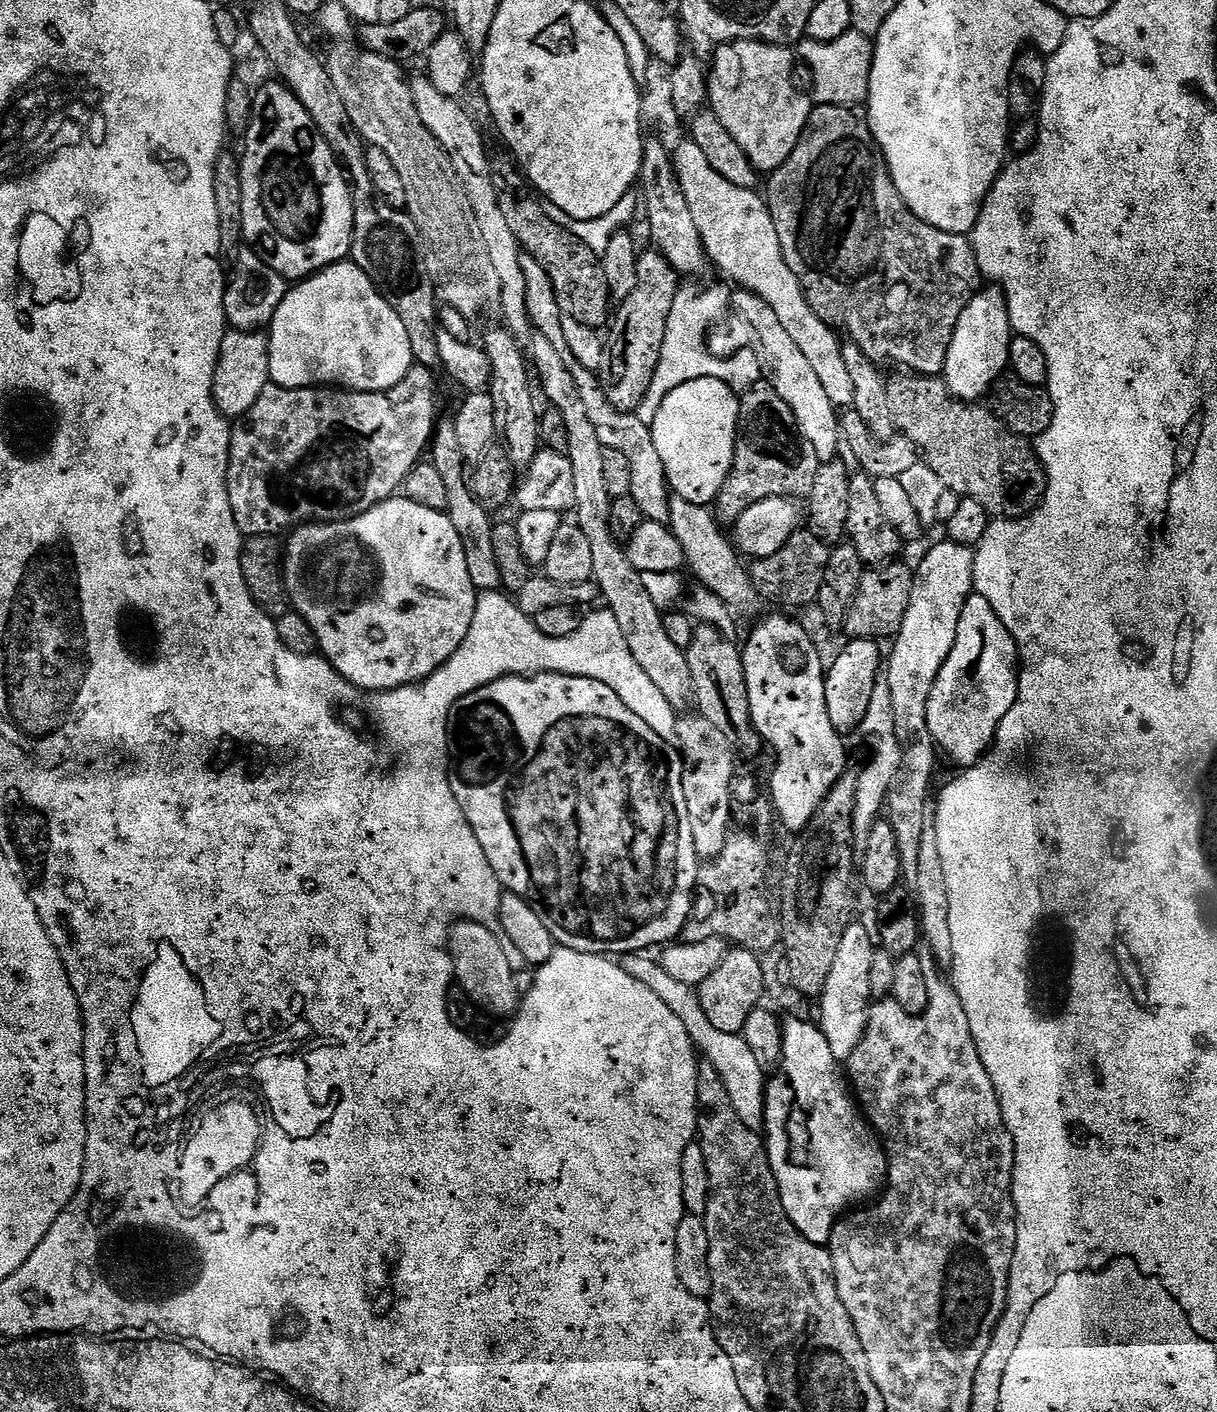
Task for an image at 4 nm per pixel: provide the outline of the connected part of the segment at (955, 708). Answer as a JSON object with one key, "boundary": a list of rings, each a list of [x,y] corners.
{"boundary":[[[975,594],[969,596],[962,606],[954,646],[946,658],[946,662],[938,670],[934,686],[930,690],[930,698],[926,702],[926,726],[932,735],[932,742],[941,753],[944,752],[960,764],[961,769],[970,768],[980,761],[996,738],[996,731],[1006,718],[1010,706],[1016,701],[1016,685],[1018,683],[1018,649],[1006,626],[994,614],[990,602]]]}

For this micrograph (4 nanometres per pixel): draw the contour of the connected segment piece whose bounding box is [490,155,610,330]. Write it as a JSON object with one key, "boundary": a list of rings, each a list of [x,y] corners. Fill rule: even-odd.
{"boundary":[[[507,155],[504,156],[497,160],[495,157],[490,164],[492,186],[498,198],[498,207],[502,209],[502,218],[506,218],[506,223],[510,225],[510,231],[514,233],[521,249],[532,256],[534,262],[538,262],[538,266],[546,270],[550,282],[554,282],[554,294],[558,298],[561,316],[574,318],[574,322],[582,322],[582,326],[603,329],[603,324],[605,323],[605,327],[610,320],[610,297],[597,253],[591,252],[579,238],[567,232],[555,219],[544,216],[540,209],[541,201],[534,195],[517,165]]]}

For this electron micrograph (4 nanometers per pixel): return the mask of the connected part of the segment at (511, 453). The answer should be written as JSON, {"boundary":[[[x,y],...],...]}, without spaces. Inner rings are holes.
{"boundary":[[[503,326],[490,329],[482,341],[484,353],[488,356],[488,362],[492,366],[490,395],[494,404],[496,440],[499,441],[505,454],[510,458],[513,469],[523,470],[528,467],[537,452],[541,451],[542,445],[540,443],[538,407],[536,408],[536,400],[532,397],[532,388],[528,385],[530,368],[522,353],[521,345],[519,348],[516,344],[519,344],[517,337]]]}

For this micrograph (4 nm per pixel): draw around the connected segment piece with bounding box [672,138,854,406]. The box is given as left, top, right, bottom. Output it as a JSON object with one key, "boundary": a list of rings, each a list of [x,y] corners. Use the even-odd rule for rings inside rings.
{"boundary":[[[684,138],[672,153],[672,165],[686,198],[686,206],[690,206],[694,226],[698,226],[704,253],[711,267],[716,267],[725,276],[721,277],[737,289],[752,292],[766,302],[766,306],[778,316],[782,330],[786,330],[806,362],[810,362],[818,382],[822,382],[822,390],[826,390],[826,398],[837,406],[851,405],[854,387],[846,364],[842,362],[841,341],[836,341],[837,333],[822,323],[814,310],[810,310],[804,300],[804,289],[798,278],[794,278],[790,266],[786,266],[765,197],[761,193],[759,196],[759,191],[739,188],[734,186],[734,182],[726,182],[726,178],[722,178],[722,174],[718,174],[718,170],[706,162],[706,154],[702,154],[702,150],[698,150],[690,138]]]}

